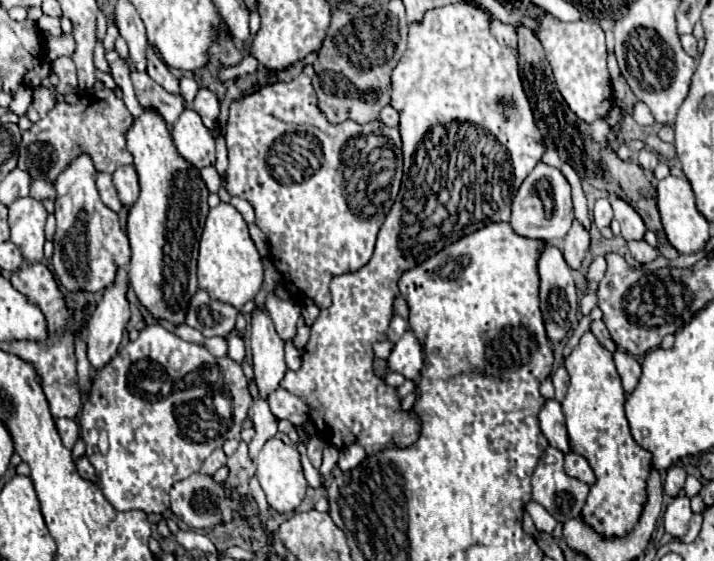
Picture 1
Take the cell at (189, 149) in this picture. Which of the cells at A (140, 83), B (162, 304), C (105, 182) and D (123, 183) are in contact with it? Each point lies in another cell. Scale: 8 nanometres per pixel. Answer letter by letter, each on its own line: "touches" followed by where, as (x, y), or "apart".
A: touches (177, 117)
B: touches (179, 153)
C: apart
D: apart

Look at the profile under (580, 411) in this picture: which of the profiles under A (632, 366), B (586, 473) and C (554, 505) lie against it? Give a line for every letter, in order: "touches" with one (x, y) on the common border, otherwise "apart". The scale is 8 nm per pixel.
A: touches (618, 374)
B: touches (588, 465)
C: touches (584, 502)

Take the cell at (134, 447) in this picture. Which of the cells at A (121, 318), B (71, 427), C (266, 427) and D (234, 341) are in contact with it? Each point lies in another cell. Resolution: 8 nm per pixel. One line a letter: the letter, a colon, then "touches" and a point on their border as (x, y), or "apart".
A: touches (110, 360)
B: touches (79, 426)
C: touches (248, 389)
D: touches (234, 360)

